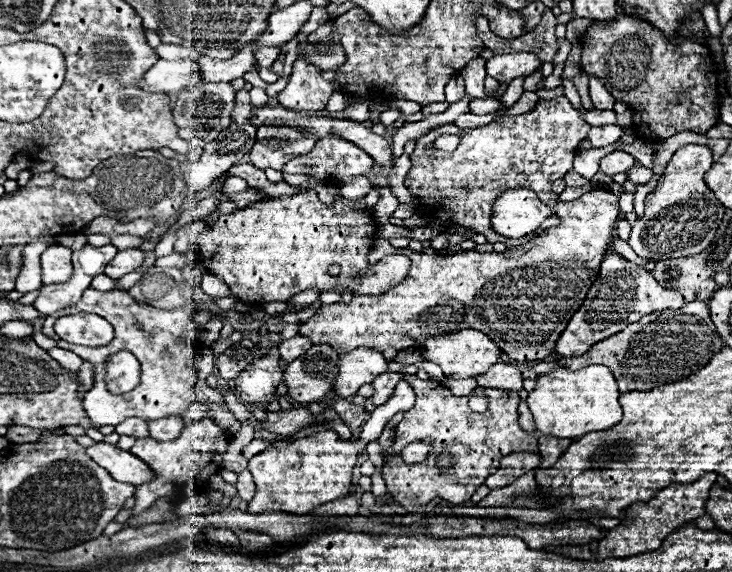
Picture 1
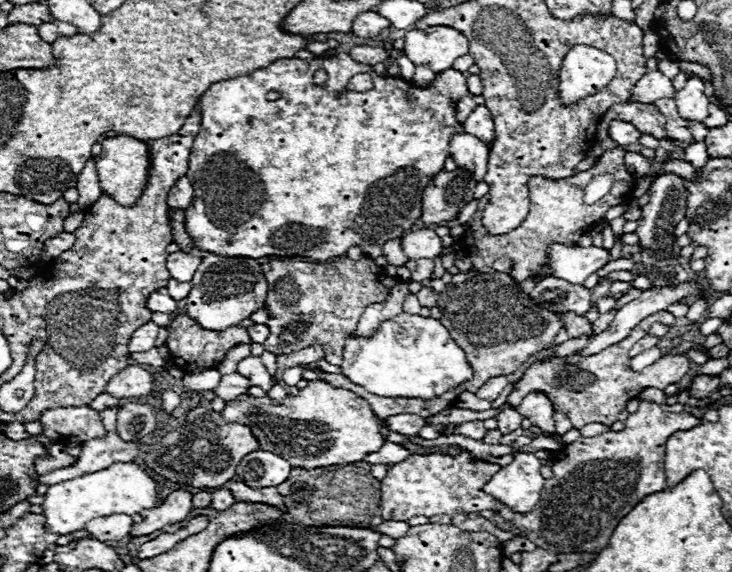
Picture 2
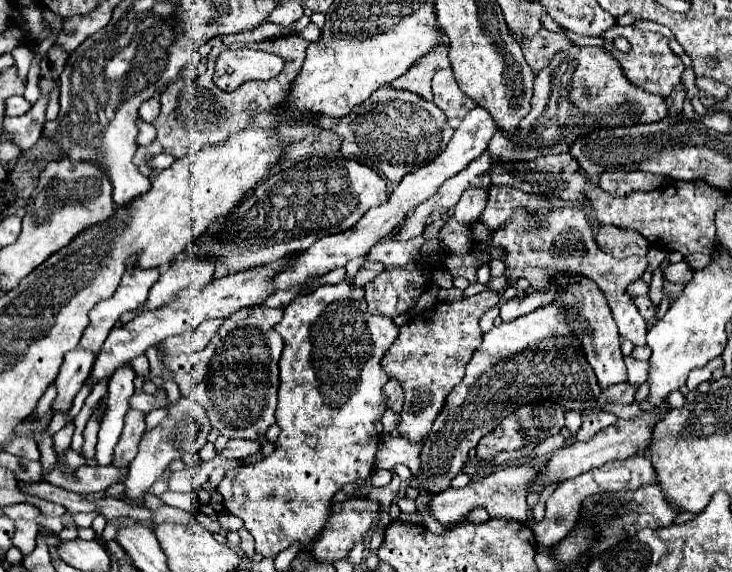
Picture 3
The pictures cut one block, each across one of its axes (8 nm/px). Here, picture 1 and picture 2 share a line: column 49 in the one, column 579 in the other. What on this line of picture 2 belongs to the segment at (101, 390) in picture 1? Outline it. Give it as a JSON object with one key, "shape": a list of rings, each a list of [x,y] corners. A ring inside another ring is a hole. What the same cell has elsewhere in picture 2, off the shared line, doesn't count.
{"shape":[[[564,312],[562,316],[564,316],[564,322],[566,322],[566,328],[568,328],[570,336],[592,334],[592,324],[584,316],[578,316],[574,312]]]}

